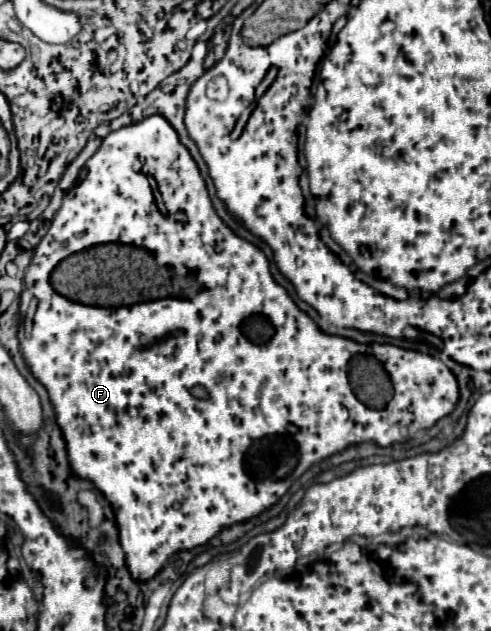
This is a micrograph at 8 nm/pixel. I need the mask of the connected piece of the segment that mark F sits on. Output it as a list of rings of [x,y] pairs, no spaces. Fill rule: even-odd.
[[[154,114],[144,122],[108,134],[96,154],[86,162],[86,168],[86,178],[76,186],[72,200],[70,192],[64,196],[62,208],[52,220],[48,234],[36,246],[26,270],[19,311],[32,298],[38,300],[38,308],[32,332],[24,334],[24,328],[20,328],[18,338],[26,364],[52,398],[56,422],[60,422],[64,440],[68,442],[72,470],[80,478],[92,478],[116,510],[116,524],[120,526],[122,546],[128,554],[128,570],[132,568],[136,580],[150,580],[168,564],[174,552],[202,546],[222,528],[254,518],[276,504],[284,490],[288,490],[288,468],[304,468],[304,444],[310,446],[308,470],[314,462],[342,452],[350,444],[376,442],[390,446],[394,442],[406,442],[418,430],[434,426],[454,410],[460,392],[450,368],[430,354],[394,344],[370,346],[372,354],[378,350],[376,356],[390,374],[394,388],[392,400],[376,410],[352,394],[346,368],[352,352],[364,352],[364,344],[360,348],[350,338],[324,334],[272,278],[264,252],[236,236],[222,222],[210,202],[198,164],[164,116]],[[134,160],[142,162],[140,172],[134,170]],[[148,176],[156,178],[166,212],[156,206]],[[108,242],[146,248],[160,264],[170,264],[178,272],[198,270],[198,278],[206,290],[186,300],[164,298],[120,308],[86,306],[58,296],[48,282],[58,262],[92,244]],[[250,314],[270,316],[276,334],[268,346],[258,346],[242,338],[240,324]],[[194,386],[204,386],[208,398],[194,398],[190,394]],[[174,502],[180,504],[178,510],[172,510]]]

